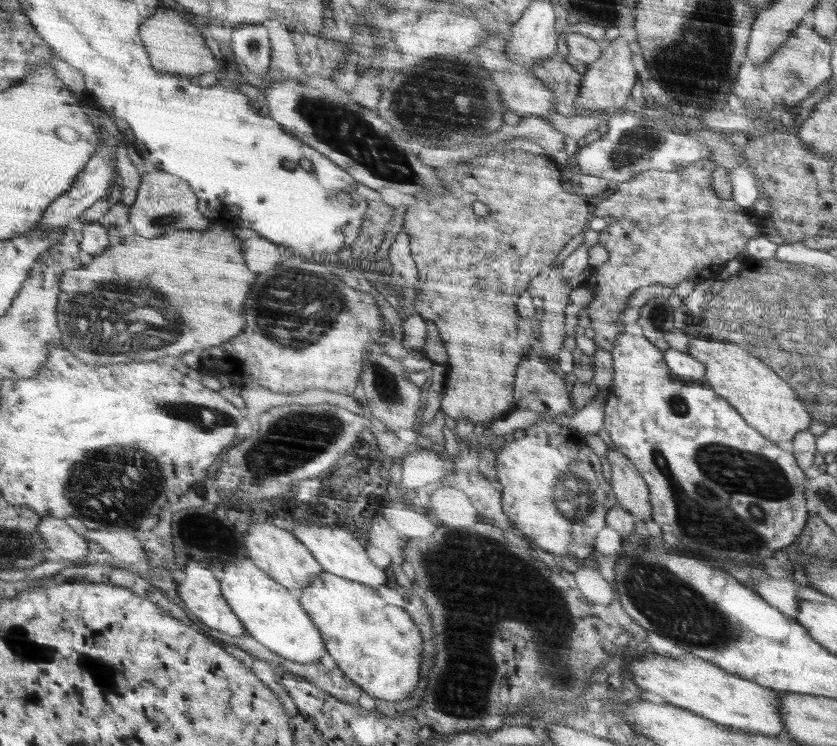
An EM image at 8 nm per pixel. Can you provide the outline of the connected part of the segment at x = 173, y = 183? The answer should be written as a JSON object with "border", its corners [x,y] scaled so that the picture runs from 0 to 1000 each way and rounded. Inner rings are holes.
{"border":[[[177,228],[170,237],[170,245],[165,256],[164,267],[158,275],[157,300],[164,314],[174,319],[189,319],[198,311],[208,308],[222,308],[222,306],[237,306],[246,308],[251,303],[251,295],[237,282],[237,263],[232,253],[217,239],[210,239],[208,233],[194,231],[194,228]]]}

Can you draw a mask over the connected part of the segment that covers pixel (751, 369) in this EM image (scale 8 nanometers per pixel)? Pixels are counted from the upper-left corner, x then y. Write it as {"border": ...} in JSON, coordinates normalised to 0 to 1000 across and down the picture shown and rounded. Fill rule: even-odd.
{"border":[[[829,453],[824,456],[821,469],[834,485],[842,491],[842,507],[855,528],[875,539],[913,587],[921,588],[931,597],[943,598],[951,582],[963,576],[968,571],[968,555],[958,544],[956,534],[951,525],[932,509],[913,485],[894,475],[891,469],[882,469],[879,461],[875,458],[858,458],[858,456],[836,456]]]}

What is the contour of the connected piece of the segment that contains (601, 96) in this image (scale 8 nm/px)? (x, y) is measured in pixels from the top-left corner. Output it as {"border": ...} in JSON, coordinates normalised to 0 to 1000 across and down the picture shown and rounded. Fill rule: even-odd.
{"border":[[[746,48],[730,54],[729,62],[718,70],[717,78],[703,87],[692,131],[688,131],[688,153],[705,155],[712,150],[728,151],[746,145],[753,123],[760,113],[760,91],[755,86],[753,56]]]}

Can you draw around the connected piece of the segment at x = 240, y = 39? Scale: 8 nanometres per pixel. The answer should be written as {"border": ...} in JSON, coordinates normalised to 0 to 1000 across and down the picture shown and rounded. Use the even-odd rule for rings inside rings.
{"border":[[[292,32],[292,35],[284,35],[280,40],[282,43],[277,46],[278,68],[292,90],[293,98],[303,103],[306,107],[308,102],[317,102],[323,91],[324,80],[323,43],[319,40],[319,36],[315,36],[313,32]]]}

